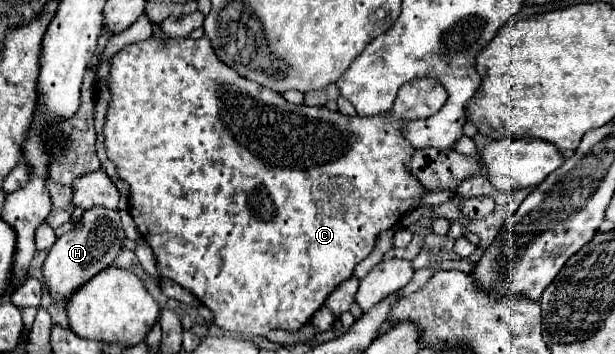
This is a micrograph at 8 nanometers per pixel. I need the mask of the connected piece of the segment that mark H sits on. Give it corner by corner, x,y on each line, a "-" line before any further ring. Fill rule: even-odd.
91,208
83,214
79,220
77,228
63,234
53,246
51,252
47,254
43,262
43,280
45,286
51,292
51,298
57,306
65,306
69,302
69,296
73,290
81,288
91,280
95,274
99,274
103,268
111,266
115,256
123,248
123,226
117,210
107,210
107,208

